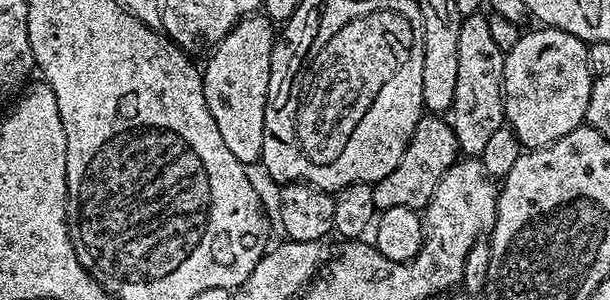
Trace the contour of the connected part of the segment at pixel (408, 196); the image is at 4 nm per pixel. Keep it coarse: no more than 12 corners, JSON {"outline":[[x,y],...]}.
{"outline":[[444,117],[418,120],[395,168],[372,183],[378,211],[423,208],[458,158]]}

